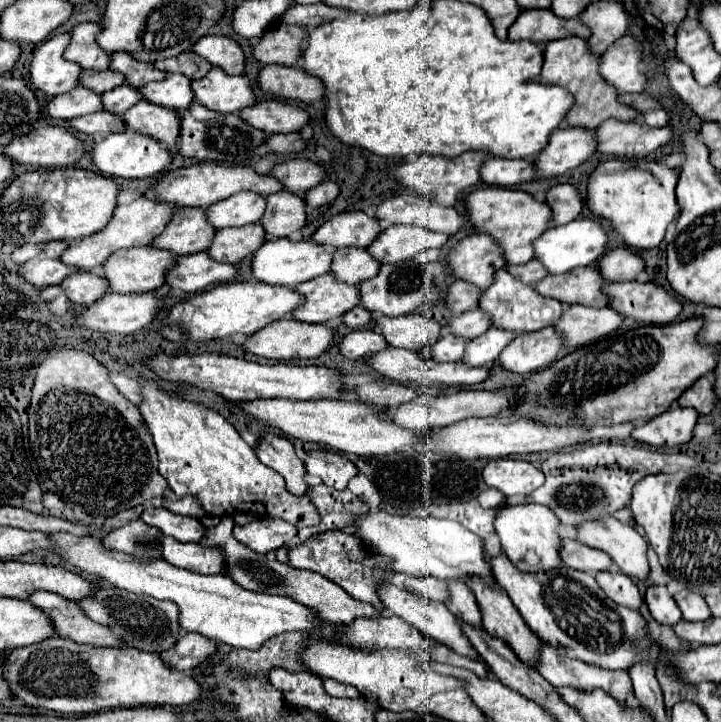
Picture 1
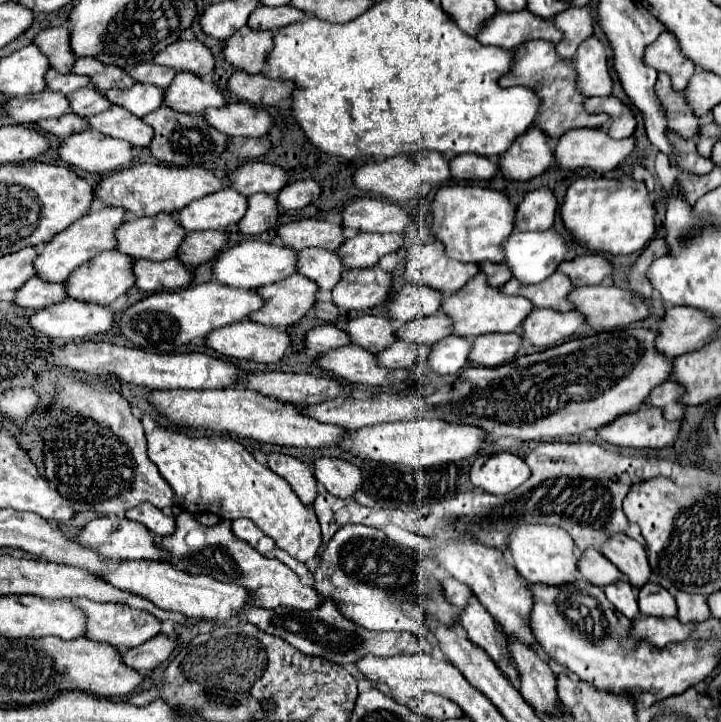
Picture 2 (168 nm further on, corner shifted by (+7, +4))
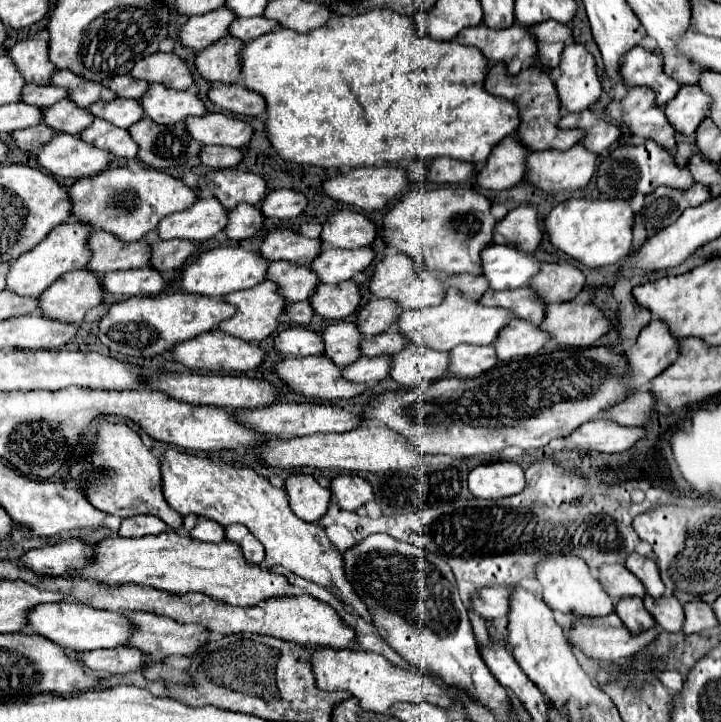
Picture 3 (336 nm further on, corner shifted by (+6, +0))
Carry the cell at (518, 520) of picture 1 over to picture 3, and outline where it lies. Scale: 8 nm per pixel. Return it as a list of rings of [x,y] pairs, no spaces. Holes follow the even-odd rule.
[[[547,555],[547,559],[537,565],[537,579],[543,587],[543,601],[553,611],[569,613],[575,617],[605,617],[615,609],[611,597],[605,593],[601,583],[591,575],[587,563],[575,555]]]

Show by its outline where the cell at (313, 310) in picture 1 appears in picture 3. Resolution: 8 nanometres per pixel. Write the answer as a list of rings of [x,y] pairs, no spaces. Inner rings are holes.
[[[261,281],[261,285],[255,285],[253,289],[243,289],[243,291],[237,291],[237,293],[229,293],[229,297],[223,297],[223,301],[235,307],[235,315],[225,319],[219,325],[219,329],[223,333],[237,335],[239,339],[243,339],[247,343],[257,343],[261,339],[269,337],[277,329],[277,325],[279,325],[277,317],[285,309],[285,299],[279,295],[277,285],[271,283],[271,281]]]

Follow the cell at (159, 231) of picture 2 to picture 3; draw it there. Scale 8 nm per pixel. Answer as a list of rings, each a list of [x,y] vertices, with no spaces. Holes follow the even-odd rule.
[[[93,231],[87,247],[91,251],[91,259],[85,269],[103,275],[107,271],[121,271],[121,269],[139,269],[149,265],[151,249],[145,241],[125,243],[105,231]]]

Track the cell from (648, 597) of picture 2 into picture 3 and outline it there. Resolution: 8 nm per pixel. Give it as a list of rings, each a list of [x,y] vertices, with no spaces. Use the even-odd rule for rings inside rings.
[[[647,595],[643,601],[645,601],[645,609],[655,617],[655,621],[661,629],[671,631],[671,633],[681,631],[685,613],[683,613],[683,605],[675,597],[653,599],[651,595]]]

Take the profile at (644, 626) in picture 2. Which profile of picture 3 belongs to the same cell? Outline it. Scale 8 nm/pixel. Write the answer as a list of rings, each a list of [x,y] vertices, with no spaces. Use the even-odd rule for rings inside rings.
[[[611,613],[607,617],[599,617],[599,619],[575,619],[573,625],[569,627],[569,635],[567,635],[569,643],[581,655],[599,659],[599,661],[609,661],[609,663],[617,663],[619,657],[633,657],[637,651],[647,647],[655,637],[657,637],[657,629],[649,629],[649,631],[643,631],[641,635],[633,637],[615,613]]]

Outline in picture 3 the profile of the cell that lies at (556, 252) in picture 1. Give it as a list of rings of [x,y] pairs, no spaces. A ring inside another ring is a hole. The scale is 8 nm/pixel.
[[[487,245],[481,251],[483,275],[489,281],[489,289],[517,289],[529,285],[531,277],[537,275],[541,261],[517,247],[509,245]]]

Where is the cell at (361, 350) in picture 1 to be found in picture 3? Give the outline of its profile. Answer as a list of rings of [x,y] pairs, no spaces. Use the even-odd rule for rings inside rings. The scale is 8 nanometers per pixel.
[[[289,327],[281,331],[273,341],[275,351],[287,357],[305,357],[305,355],[321,355],[323,341],[319,335],[305,327]]]

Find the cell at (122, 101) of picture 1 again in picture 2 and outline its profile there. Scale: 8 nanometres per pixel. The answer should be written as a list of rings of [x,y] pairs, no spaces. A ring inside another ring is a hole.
[[[92,85],[78,89],[76,93],[70,93],[68,99],[72,105],[72,113],[78,113],[82,117],[92,117],[96,113],[110,109],[110,105],[112,105],[108,101],[108,97],[104,97],[104,93]]]

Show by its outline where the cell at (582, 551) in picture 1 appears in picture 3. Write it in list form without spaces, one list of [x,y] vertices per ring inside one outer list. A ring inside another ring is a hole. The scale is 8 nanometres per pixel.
[[[603,565],[599,569],[599,581],[613,601],[623,597],[645,597],[643,583],[625,565]]]

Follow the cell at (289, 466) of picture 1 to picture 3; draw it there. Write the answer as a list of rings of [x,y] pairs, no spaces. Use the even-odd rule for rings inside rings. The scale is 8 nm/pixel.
[[[291,475],[285,483],[291,509],[307,523],[317,523],[329,507],[331,491],[321,487],[311,475]]]

